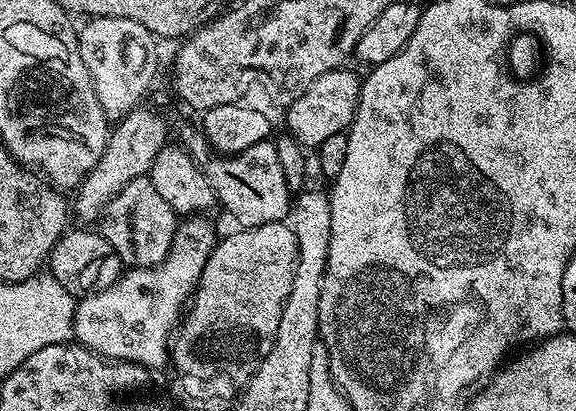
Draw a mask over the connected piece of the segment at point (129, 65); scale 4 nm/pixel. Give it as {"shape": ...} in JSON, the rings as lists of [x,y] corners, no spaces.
{"shape":[[[94,17],[83,23],[86,24],[81,24],[78,31],[80,57],[88,65],[96,97],[100,97],[107,119],[117,121],[135,110],[153,85],[158,71],[159,40],[144,25],[120,17]]]}

